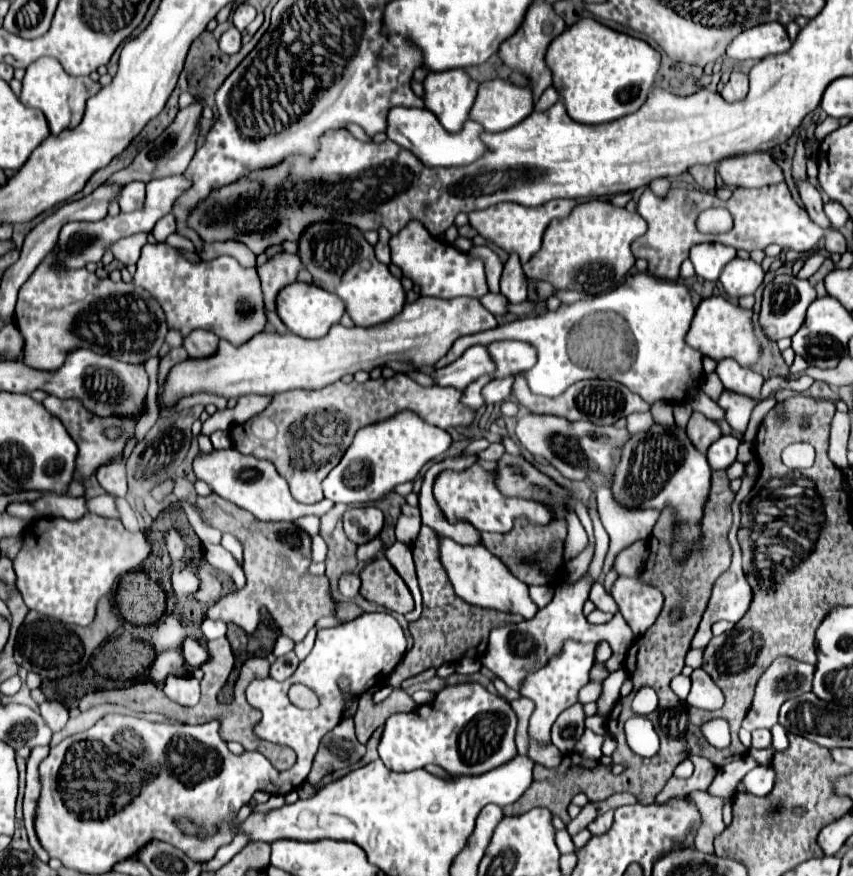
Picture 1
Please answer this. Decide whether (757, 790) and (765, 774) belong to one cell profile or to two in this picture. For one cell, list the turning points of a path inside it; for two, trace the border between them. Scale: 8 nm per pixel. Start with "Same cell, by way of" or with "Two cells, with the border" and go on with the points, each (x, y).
Same cell, by way of (763, 787)

